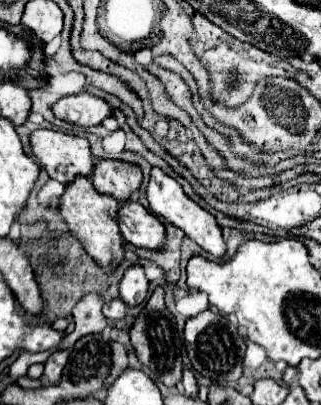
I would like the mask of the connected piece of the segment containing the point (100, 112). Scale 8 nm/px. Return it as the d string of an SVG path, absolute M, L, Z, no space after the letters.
M81 92L57 100L53 104L53 116L77 126L97 126L101 120L111 116L111 108L101 98Z

